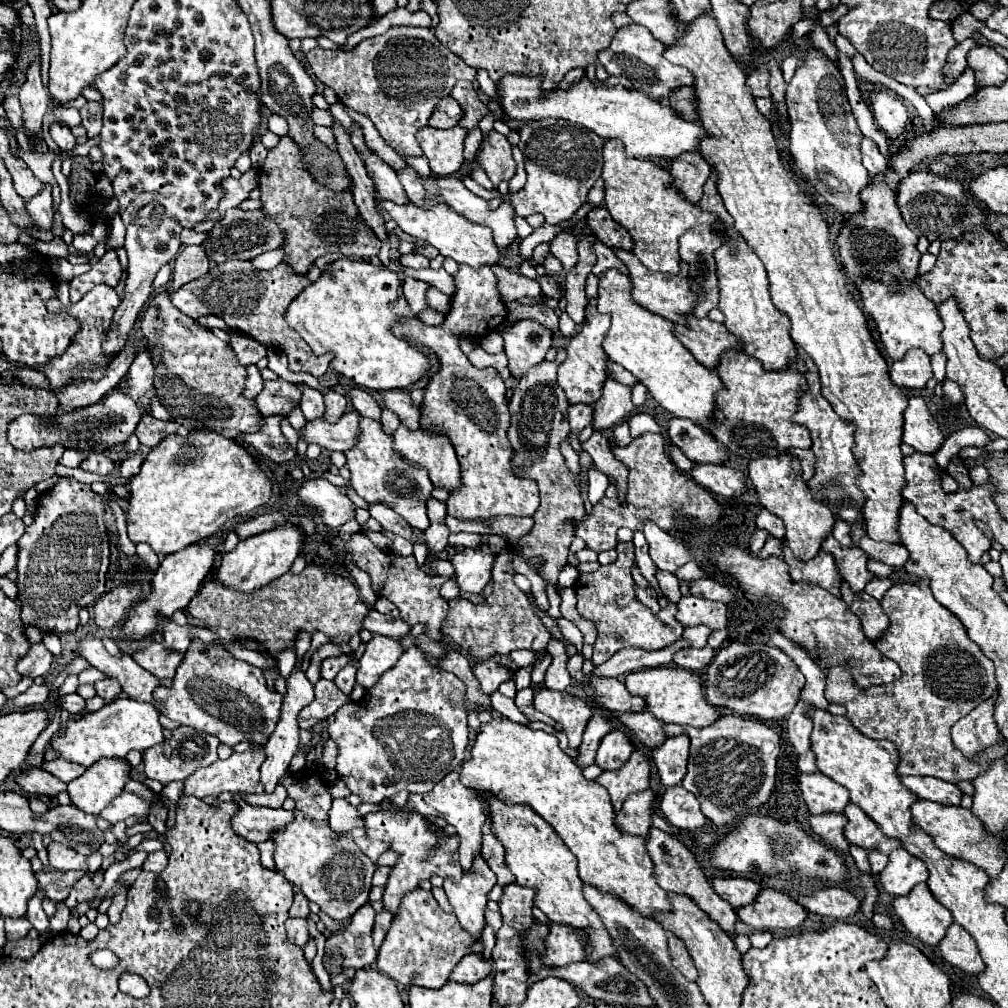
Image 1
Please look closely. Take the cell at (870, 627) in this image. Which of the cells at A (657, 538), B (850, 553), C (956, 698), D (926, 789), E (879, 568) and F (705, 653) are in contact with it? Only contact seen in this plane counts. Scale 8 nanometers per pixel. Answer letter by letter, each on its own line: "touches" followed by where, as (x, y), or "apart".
A: apart
B: touches (851, 589)
C: touches (888, 619)
D: apart
E: apart
F: apart

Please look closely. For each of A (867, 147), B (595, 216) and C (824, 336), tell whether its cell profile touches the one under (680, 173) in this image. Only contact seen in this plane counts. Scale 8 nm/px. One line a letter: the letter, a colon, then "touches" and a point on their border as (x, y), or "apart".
A: apart
B: apart
C: touches (705, 160)

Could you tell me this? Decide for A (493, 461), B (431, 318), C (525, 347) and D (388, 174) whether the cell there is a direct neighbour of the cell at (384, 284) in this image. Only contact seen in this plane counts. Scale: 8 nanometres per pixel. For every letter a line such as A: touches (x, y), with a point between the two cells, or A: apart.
A: touches (394, 322)
B: apart
C: apart
D: apart

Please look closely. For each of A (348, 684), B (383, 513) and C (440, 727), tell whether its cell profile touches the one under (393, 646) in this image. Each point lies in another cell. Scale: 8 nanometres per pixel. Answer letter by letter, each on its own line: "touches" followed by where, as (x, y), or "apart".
A: touches (355, 675)
B: apart
C: touches (386, 672)

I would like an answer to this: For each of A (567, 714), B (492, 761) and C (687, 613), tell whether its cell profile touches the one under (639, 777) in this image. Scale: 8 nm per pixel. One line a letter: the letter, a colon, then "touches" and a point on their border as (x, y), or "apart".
A: apart
B: touches (608, 793)
C: apart

